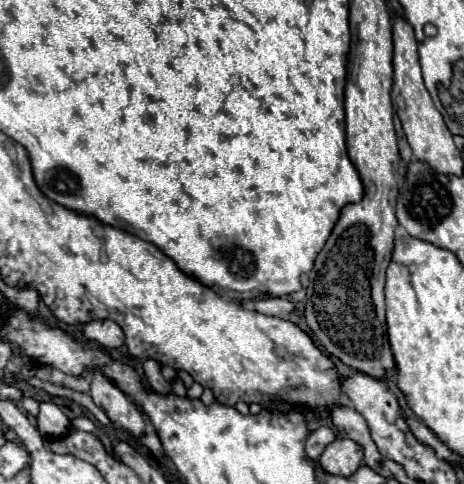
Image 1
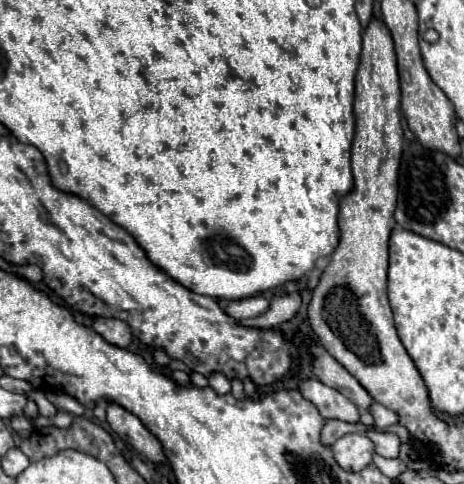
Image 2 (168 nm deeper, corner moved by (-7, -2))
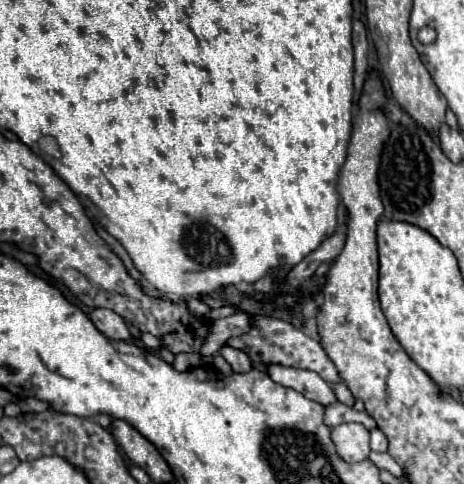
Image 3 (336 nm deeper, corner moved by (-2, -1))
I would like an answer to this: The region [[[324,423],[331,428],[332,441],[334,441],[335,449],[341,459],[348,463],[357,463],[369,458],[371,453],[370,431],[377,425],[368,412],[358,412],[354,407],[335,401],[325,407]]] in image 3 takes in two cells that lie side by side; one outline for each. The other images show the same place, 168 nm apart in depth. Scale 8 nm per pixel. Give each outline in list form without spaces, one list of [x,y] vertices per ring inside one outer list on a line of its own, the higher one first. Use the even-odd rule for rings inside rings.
[[[335,401],[325,407],[324,423],[329,428],[335,428],[338,424],[346,422],[356,422],[363,424],[367,430],[372,431],[377,427],[374,418],[368,412],[358,412],[354,407],[342,404],[340,401]]]
[[[346,422],[331,428],[338,456],[348,463],[362,462],[371,453],[371,434],[363,424]]]

